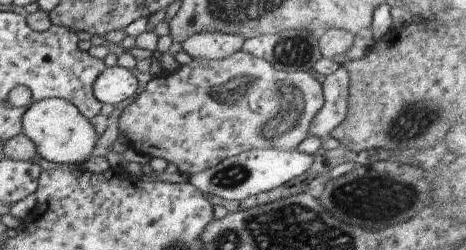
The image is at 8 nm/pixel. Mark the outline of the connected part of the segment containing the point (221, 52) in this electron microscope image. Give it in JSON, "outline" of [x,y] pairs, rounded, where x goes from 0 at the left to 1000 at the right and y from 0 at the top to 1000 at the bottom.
{"outline":[[[470,128],[421,132],[403,148],[386,188],[418,240],[476,240],[517,200],[521,152],[506,136]]]}

